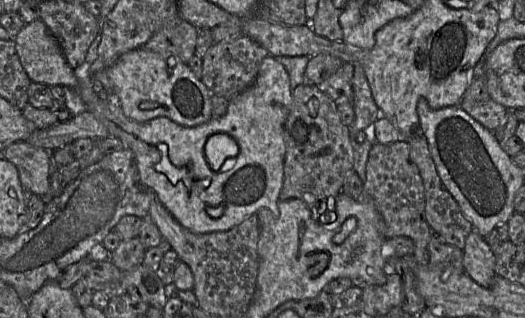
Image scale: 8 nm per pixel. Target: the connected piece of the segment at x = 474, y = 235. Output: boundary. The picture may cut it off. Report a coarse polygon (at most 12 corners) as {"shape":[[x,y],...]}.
{"shape":[[475,230],[462,249],[465,273],[490,288],[495,254]]}

